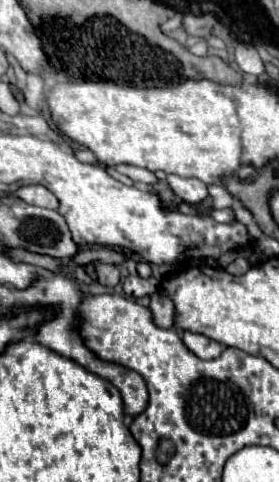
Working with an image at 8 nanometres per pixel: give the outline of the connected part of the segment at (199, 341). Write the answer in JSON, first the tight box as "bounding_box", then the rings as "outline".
{"bounding_box":[183,332,223,360],"outline":[[[185,332],[183,342],[201,360],[213,360],[213,358],[221,356],[221,352],[223,352],[223,346],[219,342],[207,338],[203,334],[195,334],[195,332]]]}

